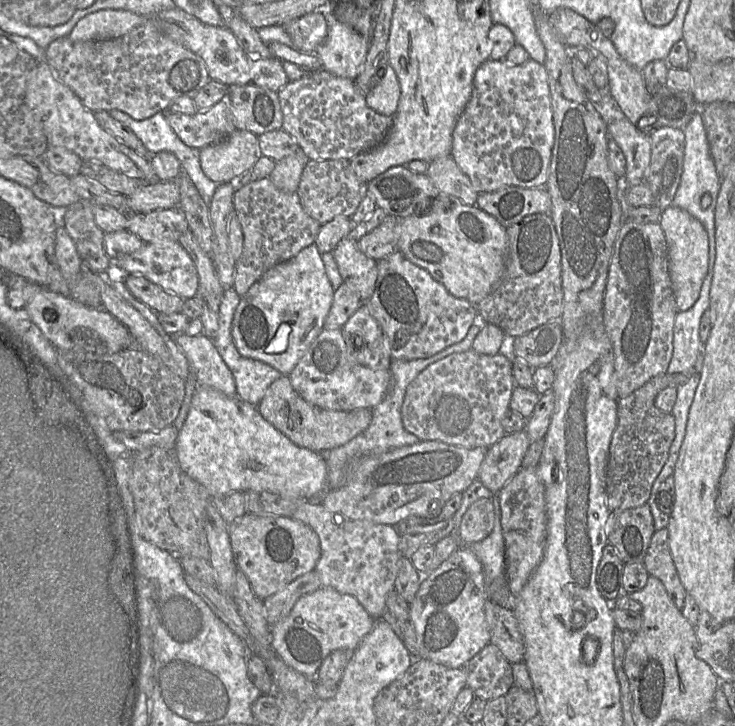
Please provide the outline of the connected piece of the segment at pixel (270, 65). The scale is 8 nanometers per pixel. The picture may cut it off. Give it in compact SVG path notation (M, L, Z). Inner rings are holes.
M178 7L162 10L149 19L157 23L163 34L199 55L213 80L227 86L255 84L275 92L279 92L289 82L281 60L275 57L257 58L248 54L226 26L205 24Z

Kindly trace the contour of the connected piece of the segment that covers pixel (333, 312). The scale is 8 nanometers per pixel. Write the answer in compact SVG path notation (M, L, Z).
M345 282L335 290L332 306L324 322L324 329L341 329L364 302Z

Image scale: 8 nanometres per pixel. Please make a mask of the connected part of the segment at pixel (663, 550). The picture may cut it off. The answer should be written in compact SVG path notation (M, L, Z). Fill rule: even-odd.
M668 527L654 532L643 563L648 574L663 583L669 598L681 611L686 590L680 581L671 556Z

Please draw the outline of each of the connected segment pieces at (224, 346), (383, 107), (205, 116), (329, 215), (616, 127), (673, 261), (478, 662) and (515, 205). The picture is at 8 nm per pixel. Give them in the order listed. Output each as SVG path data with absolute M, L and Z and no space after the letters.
M233 286L225 290L219 306L218 330L212 342L234 377L237 396L257 408L269 385L282 374L272 366L258 360L245 358L238 352L231 335L231 326L239 301L240 295Z
M388 64L378 82L368 92L367 105L379 114L393 117L401 96L401 87L393 67Z
M228 98L194 115L163 111L178 137L189 147L201 149L227 138L236 130Z
M309 160L297 193L305 212L322 225L338 216L352 217L368 194L368 183L355 174L350 160Z
M621 117L607 123L608 138L613 139L621 148L626 159L626 171L623 181L624 185L638 185L642 182L644 173L651 160L650 134L640 131L629 119Z
M668 206L658 221L668 251L669 277L678 311L691 308L699 297L701 285L708 271L709 244L708 234L704 226L687 211Z
M488 643L465 666L466 687L487 701L505 696L514 685L512 664L500 649Z
M507 186L479 193L476 206L507 228L532 214L550 215L551 198L545 187Z

